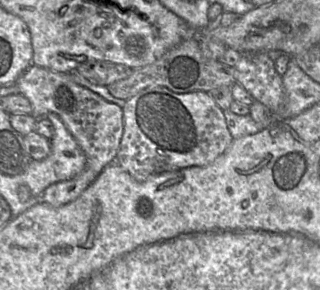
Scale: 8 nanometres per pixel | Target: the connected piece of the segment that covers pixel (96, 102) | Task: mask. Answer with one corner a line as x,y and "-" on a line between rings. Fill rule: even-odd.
34,64
17,79
20,93
32,106
31,115
36,119
49,113
57,114
72,134
86,156
84,169
74,178
48,186
40,201
59,207
75,200
108,165
115,162
123,135
123,110
100,95
75,83
69,73
55,72

